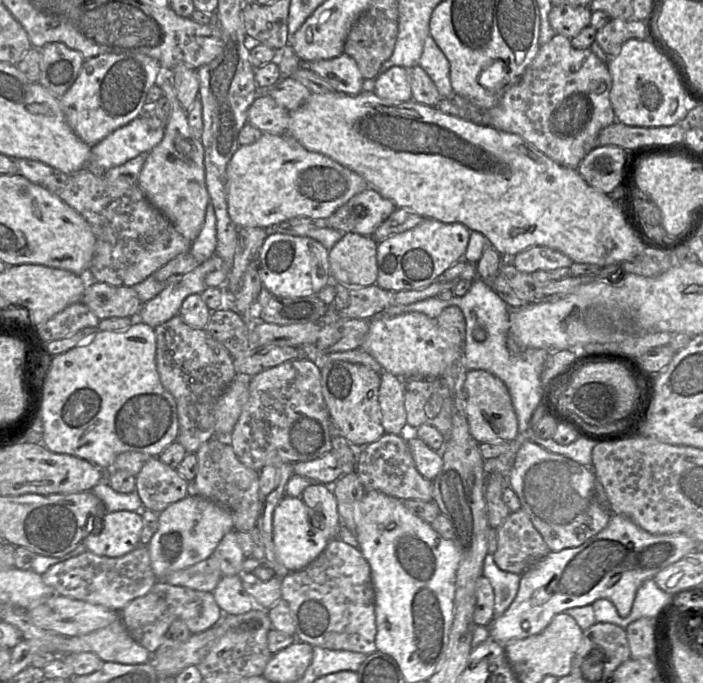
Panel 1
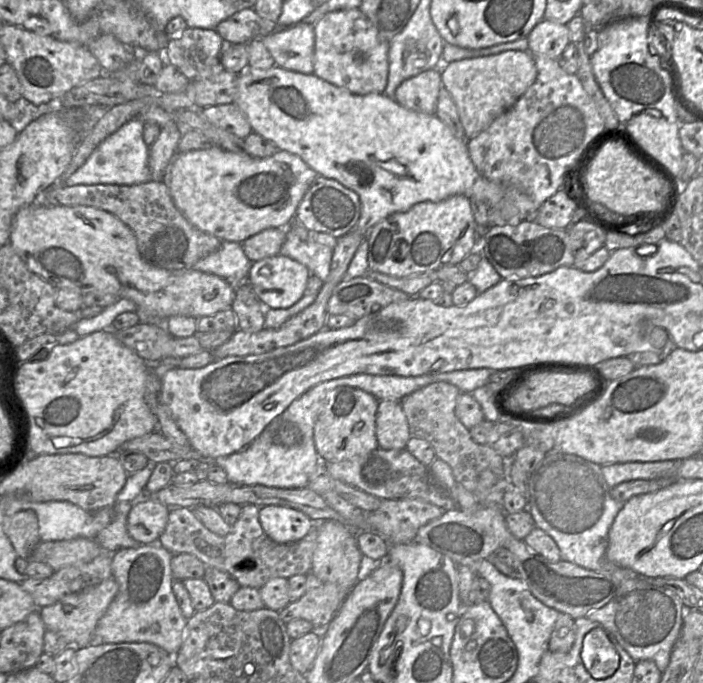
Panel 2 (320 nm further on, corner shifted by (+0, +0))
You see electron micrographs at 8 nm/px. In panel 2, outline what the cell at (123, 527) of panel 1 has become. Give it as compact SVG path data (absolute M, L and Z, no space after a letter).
M152 498L137 500L127 517L128 534L140 544L158 543L166 528L170 509Z

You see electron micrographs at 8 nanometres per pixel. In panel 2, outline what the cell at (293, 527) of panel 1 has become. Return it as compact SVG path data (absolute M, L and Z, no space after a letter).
M278 505L261 506L259 522L265 534L280 544L298 542L315 525L302 511Z

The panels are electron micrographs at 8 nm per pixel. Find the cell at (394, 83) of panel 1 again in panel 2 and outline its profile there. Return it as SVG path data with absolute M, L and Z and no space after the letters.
M432 68L404 80L397 87L394 99L407 109L435 114L441 87L441 74Z

